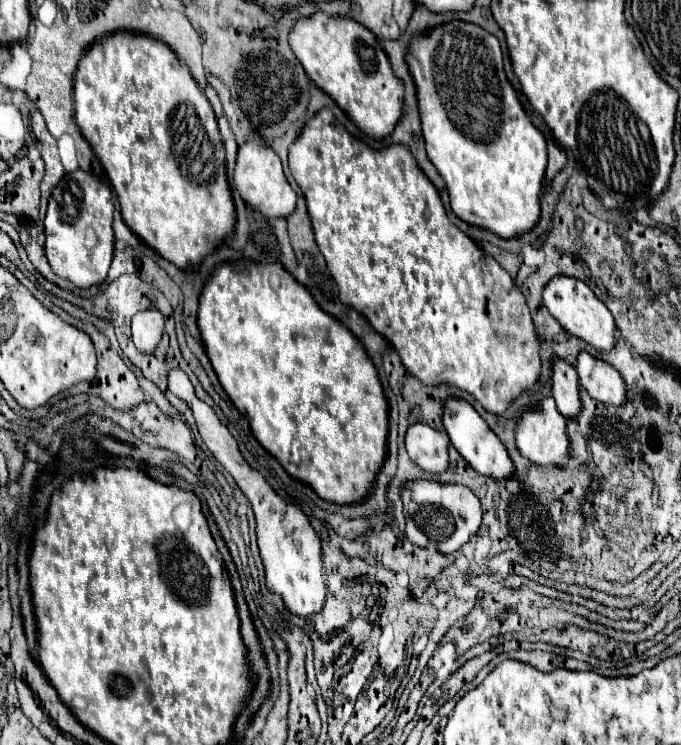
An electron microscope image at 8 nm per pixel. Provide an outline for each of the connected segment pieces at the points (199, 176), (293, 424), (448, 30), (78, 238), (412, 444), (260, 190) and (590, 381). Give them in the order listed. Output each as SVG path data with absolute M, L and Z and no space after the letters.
M115 32L109 34L101 40L97 40L93 46L89 46L83 52L83 58L79 62L77 74L75 74L75 86L73 86L73 96L75 96L75 120L79 130L83 132L85 140L89 142L89 146L93 148L95 156L99 158L103 170L107 172L113 190L119 198L121 204L121 216L125 220L125 224L149 246L155 248L165 260L169 260L171 264L175 264L177 268L193 268L197 270L203 262L203 258L207 254L211 254L233 230L235 230L235 206L233 206L233 198L231 198L231 188L227 182L227 172L225 172L225 148L219 136L219 128L217 128L217 120L213 114L213 108L209 104L209 100L205 98L205 94L201 92L201 88L195 84L195 80L191 78L191 72L179 62L179 58L175 56L175 52L171 48L167 48L167 44L145 36L145 34L133 34L133 32Z
M223 262L215 268L213 276L207 280L201 292L199 300L199 330L201 330L201 340L205 344L207 356L213 364L213 370L217 372L217 378L231 398L231 402L237 406L241 414L251 424L251 430L259 444L275 456L281 466L291 474L293 478L309 484L323 500L329 500L333 504L355 504L355 500L363 500L367 492L371 490L371 484L375 482L375 476L379 474L379 468L385 462L387 456L387 434L389 434L389 406L387 398L383 394L383 386L379 380L379 374L375 370L373 360L369 358L365 346L343 326L339 324L333 316L323 312L313 296L299 284L285 268L279 264L257 264L257 262Z
M453 20L441 28L435 28L431 34L419 34L413 38L411 42L411 50L407 54L407 64L411 68L415 86L417 86L417 96L419 96L419 112L421 112L421 124L423 124L423 138L425 138L425 148L427 148L427 156L429 160L435 164L437 172L443 176L447 190L449 190L449 198L451 198L451 208L453 212L479 228L485 228L493 234L497 234L499 238L511 240L517 238L525 232L529 232L531 228L535 228L535 224L539 222L541 216L541 190L543 190L543 178L545 178L545 166L547 166L547 144L543 134L531 124L529 116L525 114L523 106L519 104L517 92L513 90L513 86L509 84L505 72L503 72L503 58L501 58L501 46L499 40L489 34L487 30L479 28L477 24L469 24L469 22L459 22Z
M83 170L67 172L61 178L61 182L53 188L47 202L47 214L45 214L45 256L49 260L51 270L59 278L69 280L77 288L91 288L95 284L101 284L107 278L107 270L115 252L115 236L113 236L111 222L113 222L111 188L89 172L83 172Z
M413 424L405 436L409 458L423 470L431 474L441 474L449 464L449 436L445 432L437 432L427 424Z
M247 142L245 146L239 148L237 152L237 166L235 166L235 188L239 190L241 198L253 206L255 210L259 210L263 216L269 218L285 218L295 210L295 202L297 202L297 194L293 192L293 188L289 186L283 168L281 168L281 160L279 156L265 144L259 142Z
M581 352L575 368L581 386L591 394L591 398L613 406L621 406L623 402L627 402L625 380L605 360L599 360L589 352Z

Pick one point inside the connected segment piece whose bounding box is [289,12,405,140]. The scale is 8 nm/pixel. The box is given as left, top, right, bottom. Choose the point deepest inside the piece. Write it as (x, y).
(345, 60)

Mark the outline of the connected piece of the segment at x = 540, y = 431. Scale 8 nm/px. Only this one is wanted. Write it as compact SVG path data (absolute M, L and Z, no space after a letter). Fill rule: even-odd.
M549 396L543 400L539 410L525 410L517 422L517 446L525 458L529 458L537 466L557 466L565 468L569 460L569 436L567 436L567 420L555 406L555 400Z

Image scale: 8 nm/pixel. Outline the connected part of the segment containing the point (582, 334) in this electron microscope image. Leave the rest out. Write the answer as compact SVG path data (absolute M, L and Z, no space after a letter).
M555 276L543 290L543 302L549 308L549 312L553 314L553 318L573 336L579 336L581 340L585 340L587 344L595 346L601 352L609 352L611 348L615 348L617 342L617 326L613 320L613 314L607 310L607 306L593 294L593 290L577 280L577 278L567 278L567 276Z

